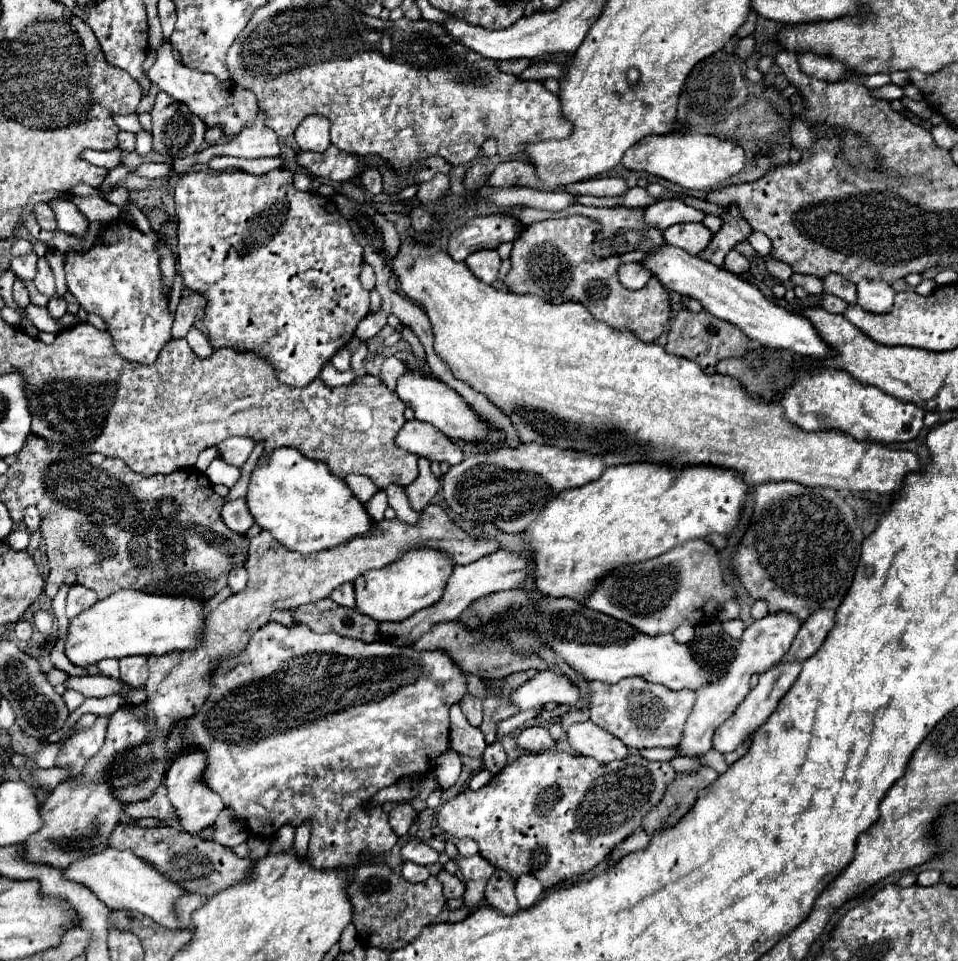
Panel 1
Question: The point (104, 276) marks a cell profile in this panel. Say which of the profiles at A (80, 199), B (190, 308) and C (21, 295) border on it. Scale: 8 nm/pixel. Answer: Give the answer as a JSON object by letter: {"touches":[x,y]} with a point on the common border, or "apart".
{"A":{"touches":[110,220]},"B":{"touches":[172,325]},"C":"apart"}

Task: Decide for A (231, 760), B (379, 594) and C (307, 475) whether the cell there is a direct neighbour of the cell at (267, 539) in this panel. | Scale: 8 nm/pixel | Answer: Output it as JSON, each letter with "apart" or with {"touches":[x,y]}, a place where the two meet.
{"A":{"touches":[215,665]},"B":{"touches":[404,554]},"C":{"touches":[319,550]}}

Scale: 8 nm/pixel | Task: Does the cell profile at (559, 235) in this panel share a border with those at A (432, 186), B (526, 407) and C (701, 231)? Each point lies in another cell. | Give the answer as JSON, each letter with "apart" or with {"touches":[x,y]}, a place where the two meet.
{"A":"apart","B":{"touches":[585,307]},"C":"apart"}

